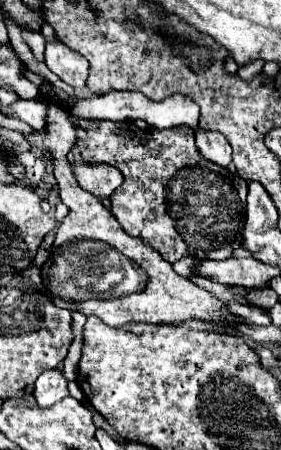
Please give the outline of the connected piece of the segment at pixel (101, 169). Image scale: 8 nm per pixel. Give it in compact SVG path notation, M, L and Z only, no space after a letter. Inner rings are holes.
M74 164L76 182L96 198L108 198L124 180L122 172L110 164Z

